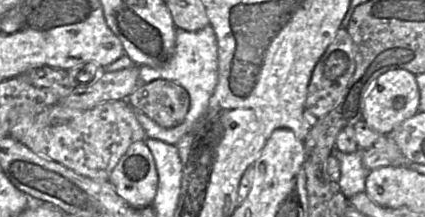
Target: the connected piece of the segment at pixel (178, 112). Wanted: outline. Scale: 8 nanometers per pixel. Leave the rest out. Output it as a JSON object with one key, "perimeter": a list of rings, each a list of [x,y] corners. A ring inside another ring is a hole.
{"perimeter":[[[166,79],[140,83],[126,101],[165,128],[181,124],[190,107],[190,96],[186,89]]]}

